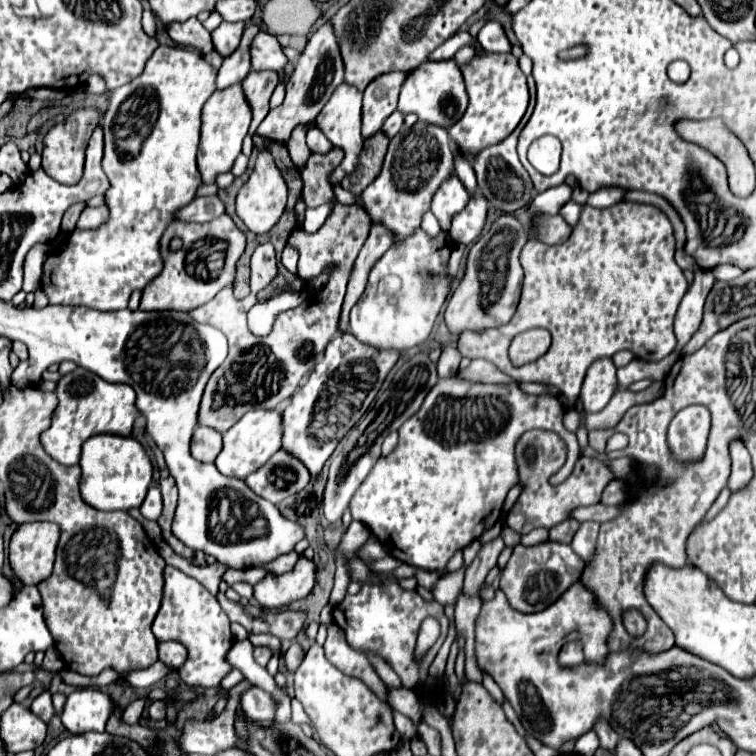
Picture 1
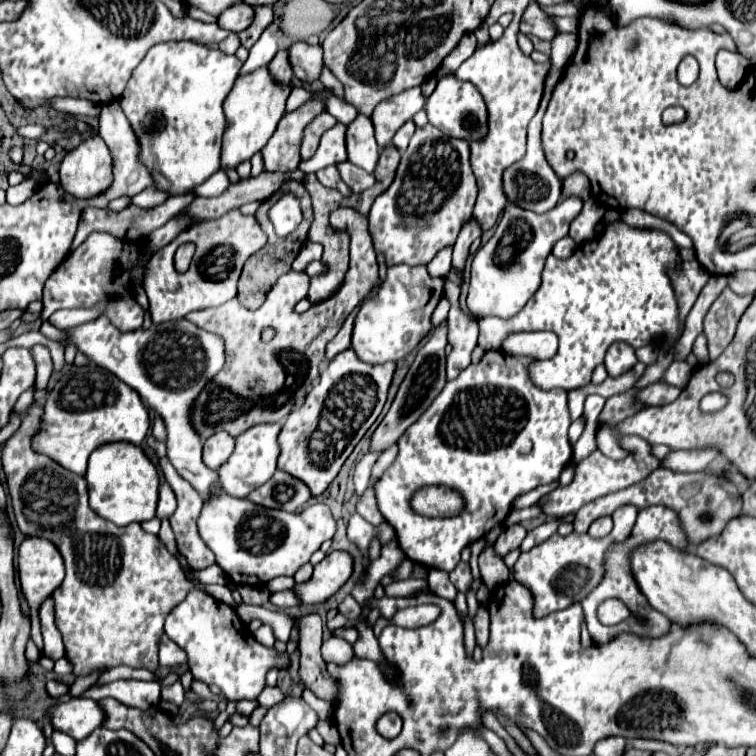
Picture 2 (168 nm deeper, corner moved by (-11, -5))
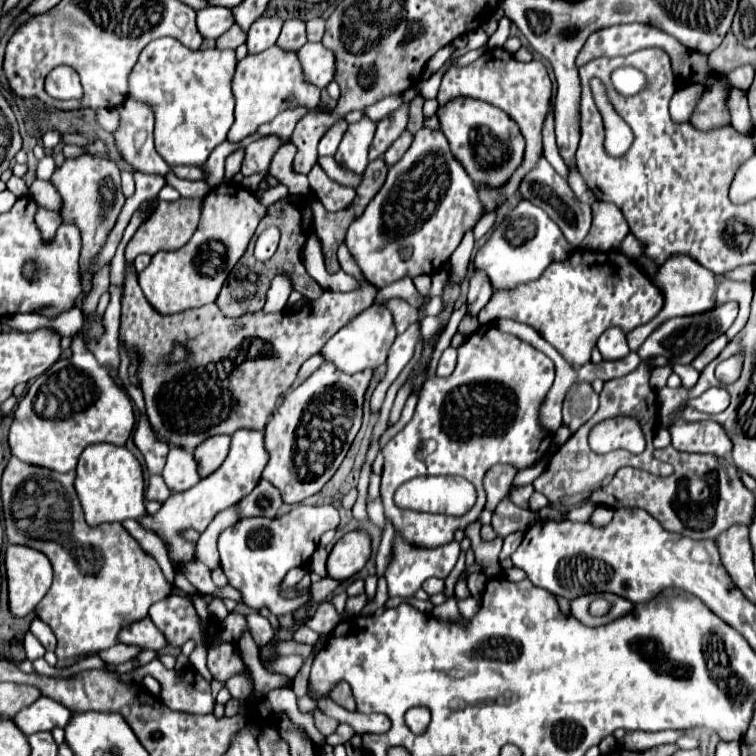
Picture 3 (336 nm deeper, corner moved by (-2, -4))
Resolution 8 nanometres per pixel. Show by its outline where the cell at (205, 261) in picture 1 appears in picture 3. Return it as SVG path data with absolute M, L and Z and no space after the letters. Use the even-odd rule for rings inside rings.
M229 181L211 189L203 197L203 215L195 235L177 251L159 251L153 255L149 267L139 273L139 285L147 301L163 315L179 313L185 309L215 303L223 281L245 253L259 221L265 217L267 207L259 203L253 191L241 183Z

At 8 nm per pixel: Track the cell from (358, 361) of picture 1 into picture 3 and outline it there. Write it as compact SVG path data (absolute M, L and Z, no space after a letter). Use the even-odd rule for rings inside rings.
M323 363L303 385L289 391L265 427L265 449L269 453L263 479L283 493L283 503L293 505L321 491L335 475L349 451L359 427L363 395L371 381L371 369L355 375L337 371Z

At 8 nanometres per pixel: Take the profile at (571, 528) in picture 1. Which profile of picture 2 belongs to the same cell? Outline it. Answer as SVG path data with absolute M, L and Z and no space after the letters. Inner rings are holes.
M658 468L654 470L648 478L644 478L642 482L626 488L626 490L620 490L620 492L614 492L614 494L608 494L604 498L598 498L586 506L582 506L578 512L576 512L576 520L574 520L574 532L578 534L586 534L588 532L588 526L596 520L596 518L602 518L602 516L612 516L612 512L624 504L634 504L638 508L648 508L652 504L662 504L674 512L678 512L682 524L684 524L684 530L688 532L688 540L690 540L690 546L696 548L702 540L710 538L710 536L716 536L724 530L726 522L740 516L742 514L742 502L740 502L740 492L734 484L726 482L724 478L718 478L718 476L712 476L708 472L698 472L698 474L676 474L676 472L670 472L666 468Z

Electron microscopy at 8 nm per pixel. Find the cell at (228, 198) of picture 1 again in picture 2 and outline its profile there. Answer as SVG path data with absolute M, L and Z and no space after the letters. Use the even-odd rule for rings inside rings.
M288 180L282 190L294 190L294 194L298 196L298 200L300 200L300 204L302 204L304 220L302 220L302 224L296 228L296 232L294 232L292 236L278 238L278 236L268 228L266 202L260 204L260 208L258 208L258 212L260 212L260 228L264 230L264 234L268 234L268 242L266 242L266 246L264 246L262 250L258 250L256 254L252 254L252 256L248 258L248 262L244 264L244 270L242 270L242 276L240 276L240 286L246 286L246 288L242 288L242 292L238 294L238 298L240 298L242 302L244 302L244 300L246 300L246 302L248 302L248 300L254 300L254 302L256 302L256 296L262 296L262 300L264 300L264 294L266 294L266 292L270 290L270 286L278 280L278 276L286 274L286 272L292 268L292 260L294 260L296 254L298 254L298 252L294 252L294 244L300 246L300 244L304 242L306 232L308 232L308 228L310 228L310 224L312 224L312 204L310 204L310 196L308 196L308 190L304 188L304 184L298 182L298 180ZM260 276L262 276L262 280L260 280ZM258 292L260 292L260 294L258 294ZM248 296L250 296L250 298L248 298Z

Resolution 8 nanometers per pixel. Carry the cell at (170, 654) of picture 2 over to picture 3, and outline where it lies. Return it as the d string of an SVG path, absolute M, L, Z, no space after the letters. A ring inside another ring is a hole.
M143 617L143 621L133 621L131 625L127 625L127 629L123 629L123 633L119 635L119 641L155 651L161 651L167 645L163 633L159 633L159 629L153 625L149 617Z

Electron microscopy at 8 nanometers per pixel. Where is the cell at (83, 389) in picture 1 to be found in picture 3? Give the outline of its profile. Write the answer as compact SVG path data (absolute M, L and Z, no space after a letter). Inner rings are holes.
M79 339L71 347L71 357L59 359L47 373L39 375L25 397L19 399L11 429L11 455L27 465L39 465L51 471L67 473L77 465L87 445L113 443L125 445L135 427L133 403L129 395L97 363L95 355Z

